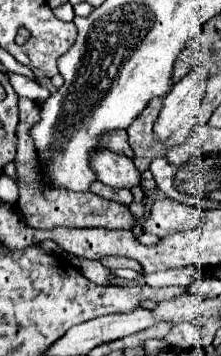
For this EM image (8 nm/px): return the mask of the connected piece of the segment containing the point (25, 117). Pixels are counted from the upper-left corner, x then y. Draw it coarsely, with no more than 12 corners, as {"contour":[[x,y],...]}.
{"contour":[[20,98],[18,207],[26,226],[128,228],[126,206],[42,186],[26,130],[38,104]]}

